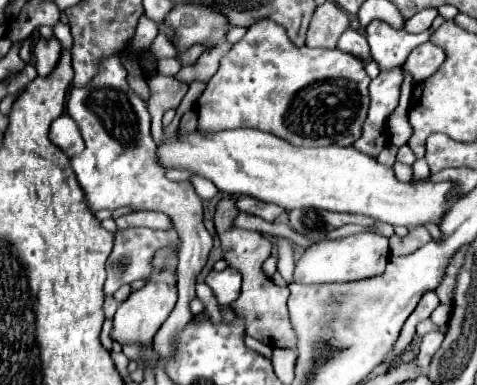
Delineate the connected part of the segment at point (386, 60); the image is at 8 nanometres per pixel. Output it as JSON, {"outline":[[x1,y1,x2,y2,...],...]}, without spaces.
{"outline":[[372,20,366,26,366,38,372,50,372,58,380,64,380,70,388,70,404,64,408,54,422,42,428,42,430,36,432,30,420,34,394,32,394,28,382,20]]}

